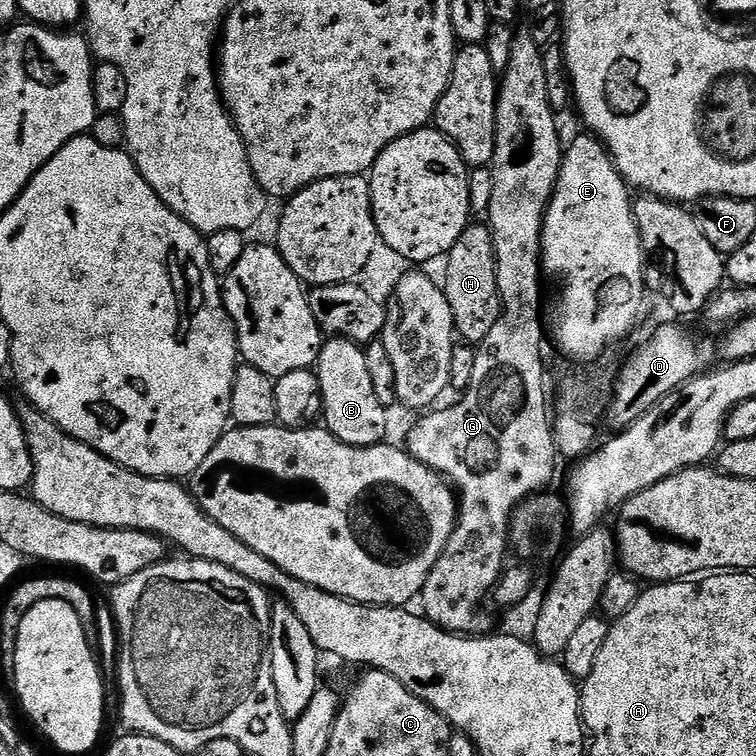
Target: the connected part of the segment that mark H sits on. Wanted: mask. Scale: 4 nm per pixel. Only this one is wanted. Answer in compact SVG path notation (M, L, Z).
M473 223L462 234L462 238L454 242L443 264L442 287L454 314L457 337L465 344L478 345L482 338L486 338L486 334L490 334L494 322L498 322L500 317L500 295L491 232L483 223Z

